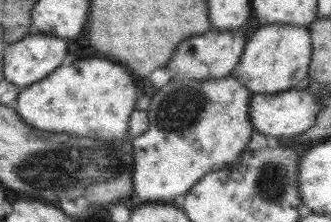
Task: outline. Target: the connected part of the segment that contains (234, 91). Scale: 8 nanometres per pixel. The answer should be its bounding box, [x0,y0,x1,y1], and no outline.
[129,77,254,202]

